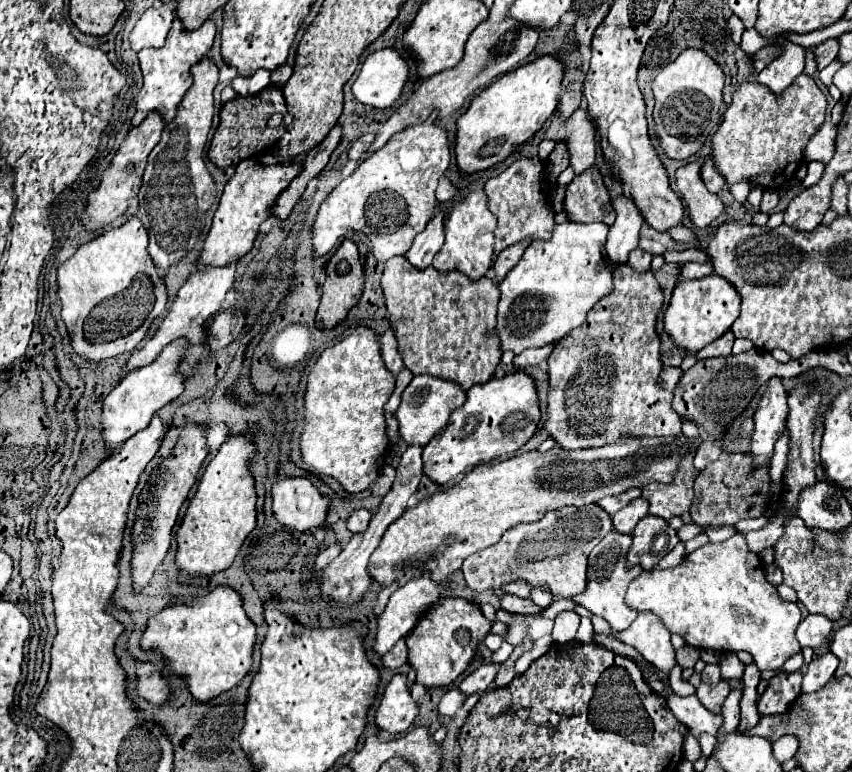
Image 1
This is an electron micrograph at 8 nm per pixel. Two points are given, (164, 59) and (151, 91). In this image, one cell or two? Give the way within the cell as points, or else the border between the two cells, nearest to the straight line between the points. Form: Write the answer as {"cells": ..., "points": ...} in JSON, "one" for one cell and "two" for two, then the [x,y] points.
{"cells":"one","points":[[157,79]]}

